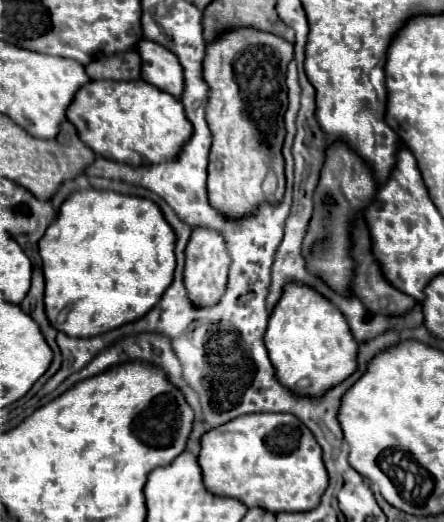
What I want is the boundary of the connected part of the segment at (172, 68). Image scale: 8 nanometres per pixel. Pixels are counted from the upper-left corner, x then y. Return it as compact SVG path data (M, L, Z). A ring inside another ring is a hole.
M142 39L138 43L138 53L142 59L142 79L180 99L184 93L184 77L178 57L148 39Z

